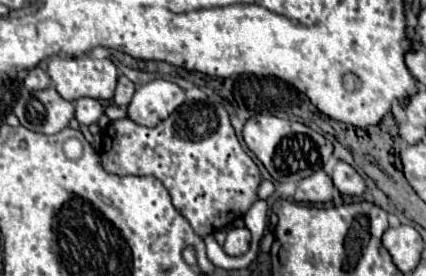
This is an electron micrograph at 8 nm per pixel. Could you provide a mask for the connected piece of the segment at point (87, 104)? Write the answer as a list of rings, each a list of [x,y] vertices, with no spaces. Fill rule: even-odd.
[[[80,98],[74,102],[74,106],[76,106],[76,120],[84,126],[98,122],[98,118],[104,114],[102,102],[98,102],[94,98]]]

